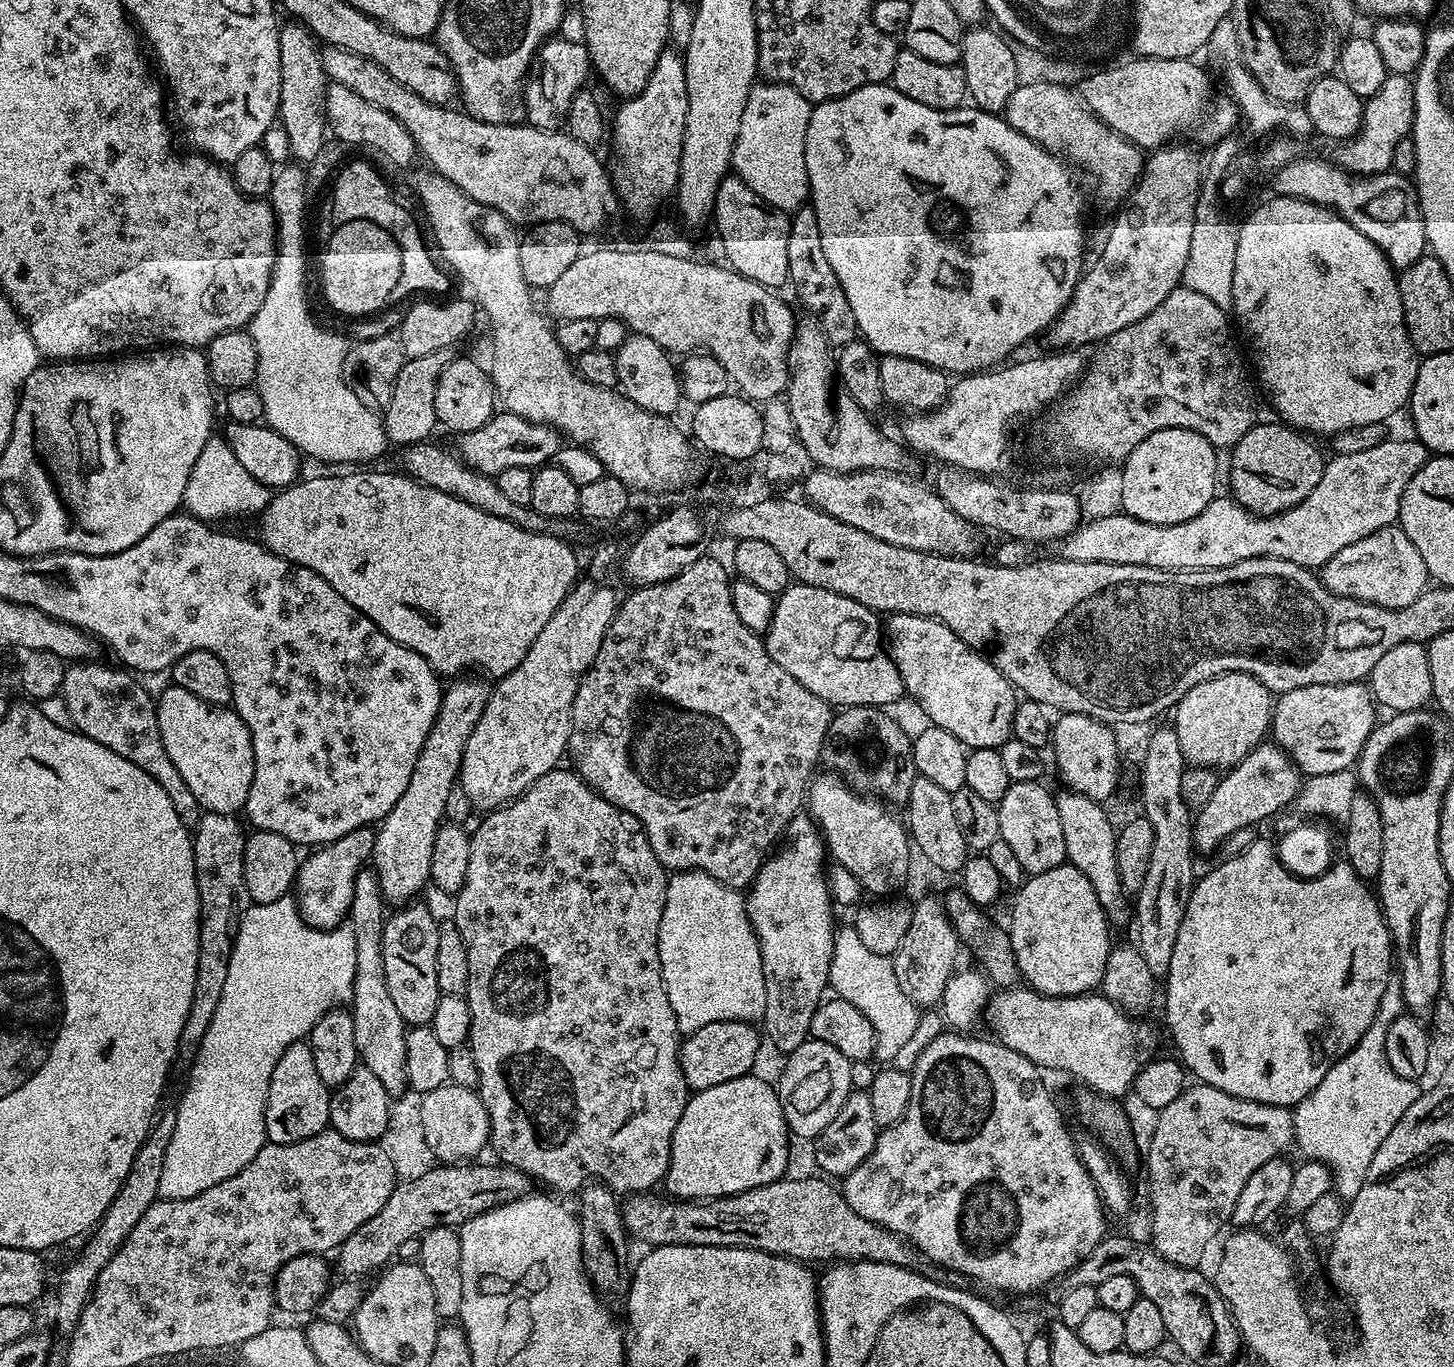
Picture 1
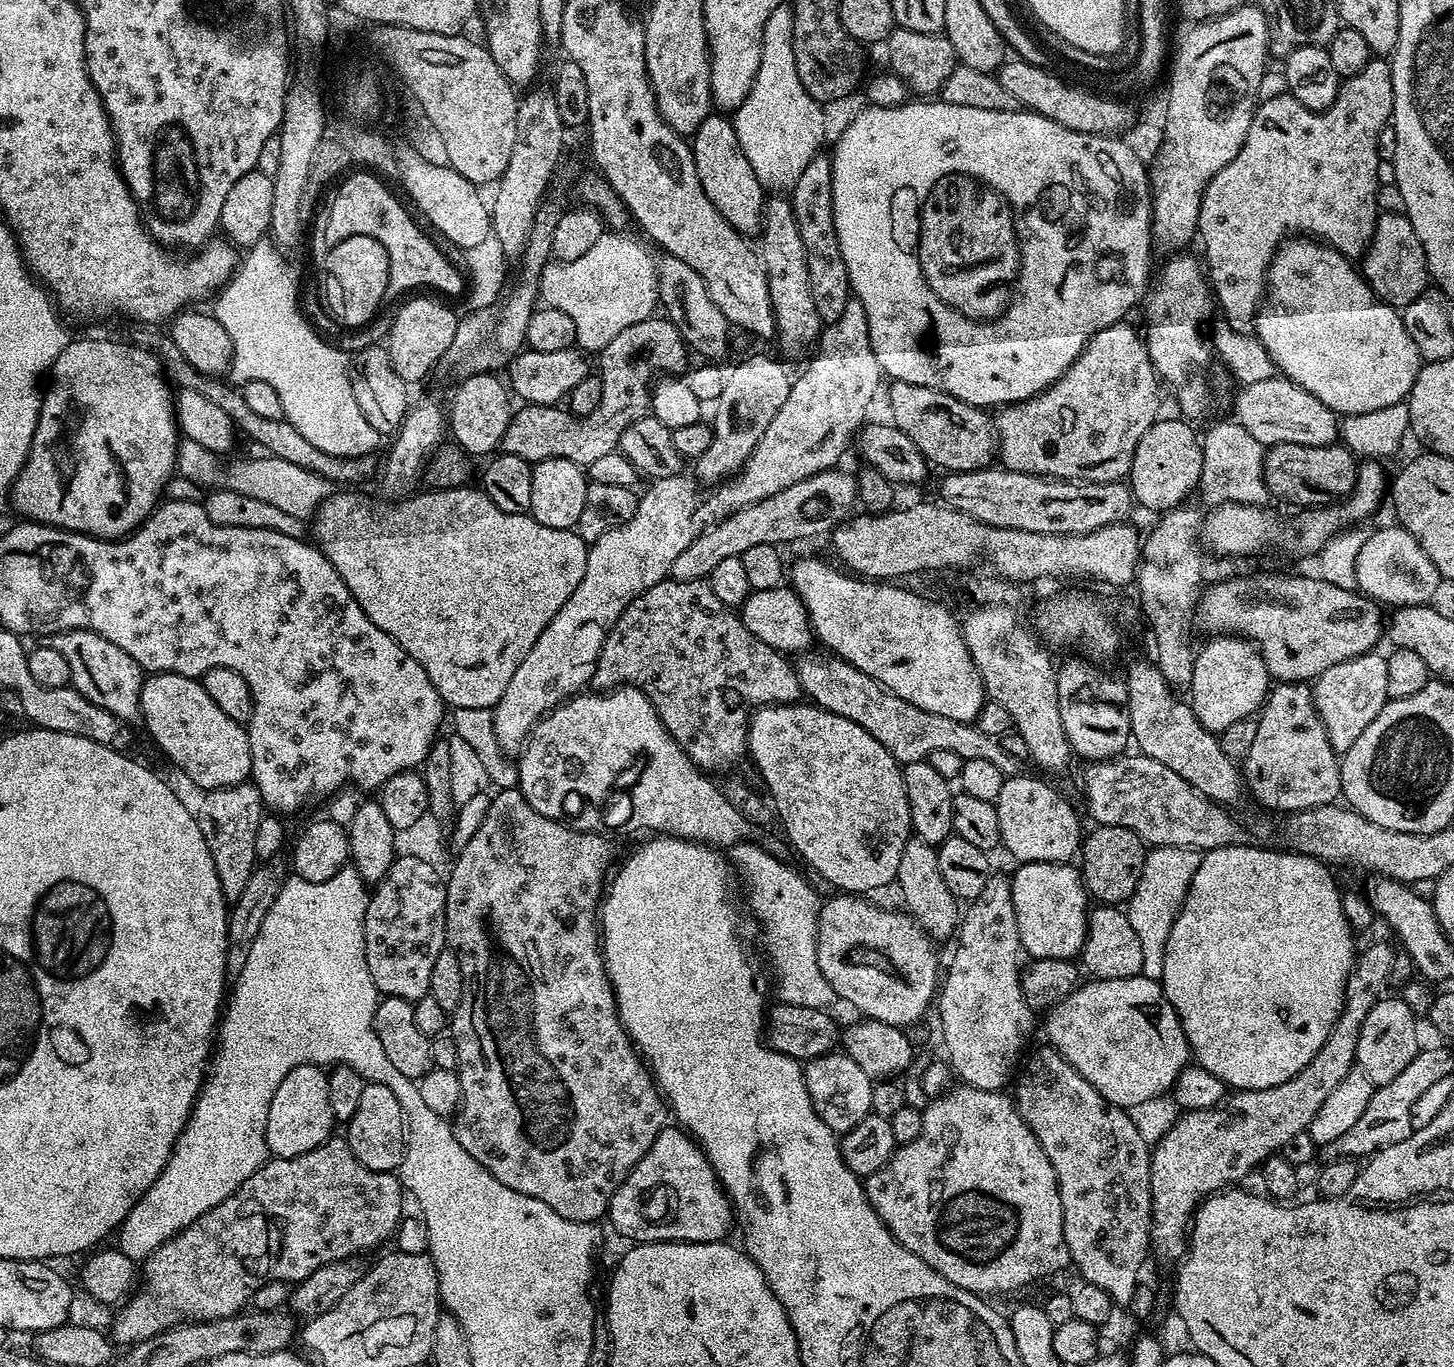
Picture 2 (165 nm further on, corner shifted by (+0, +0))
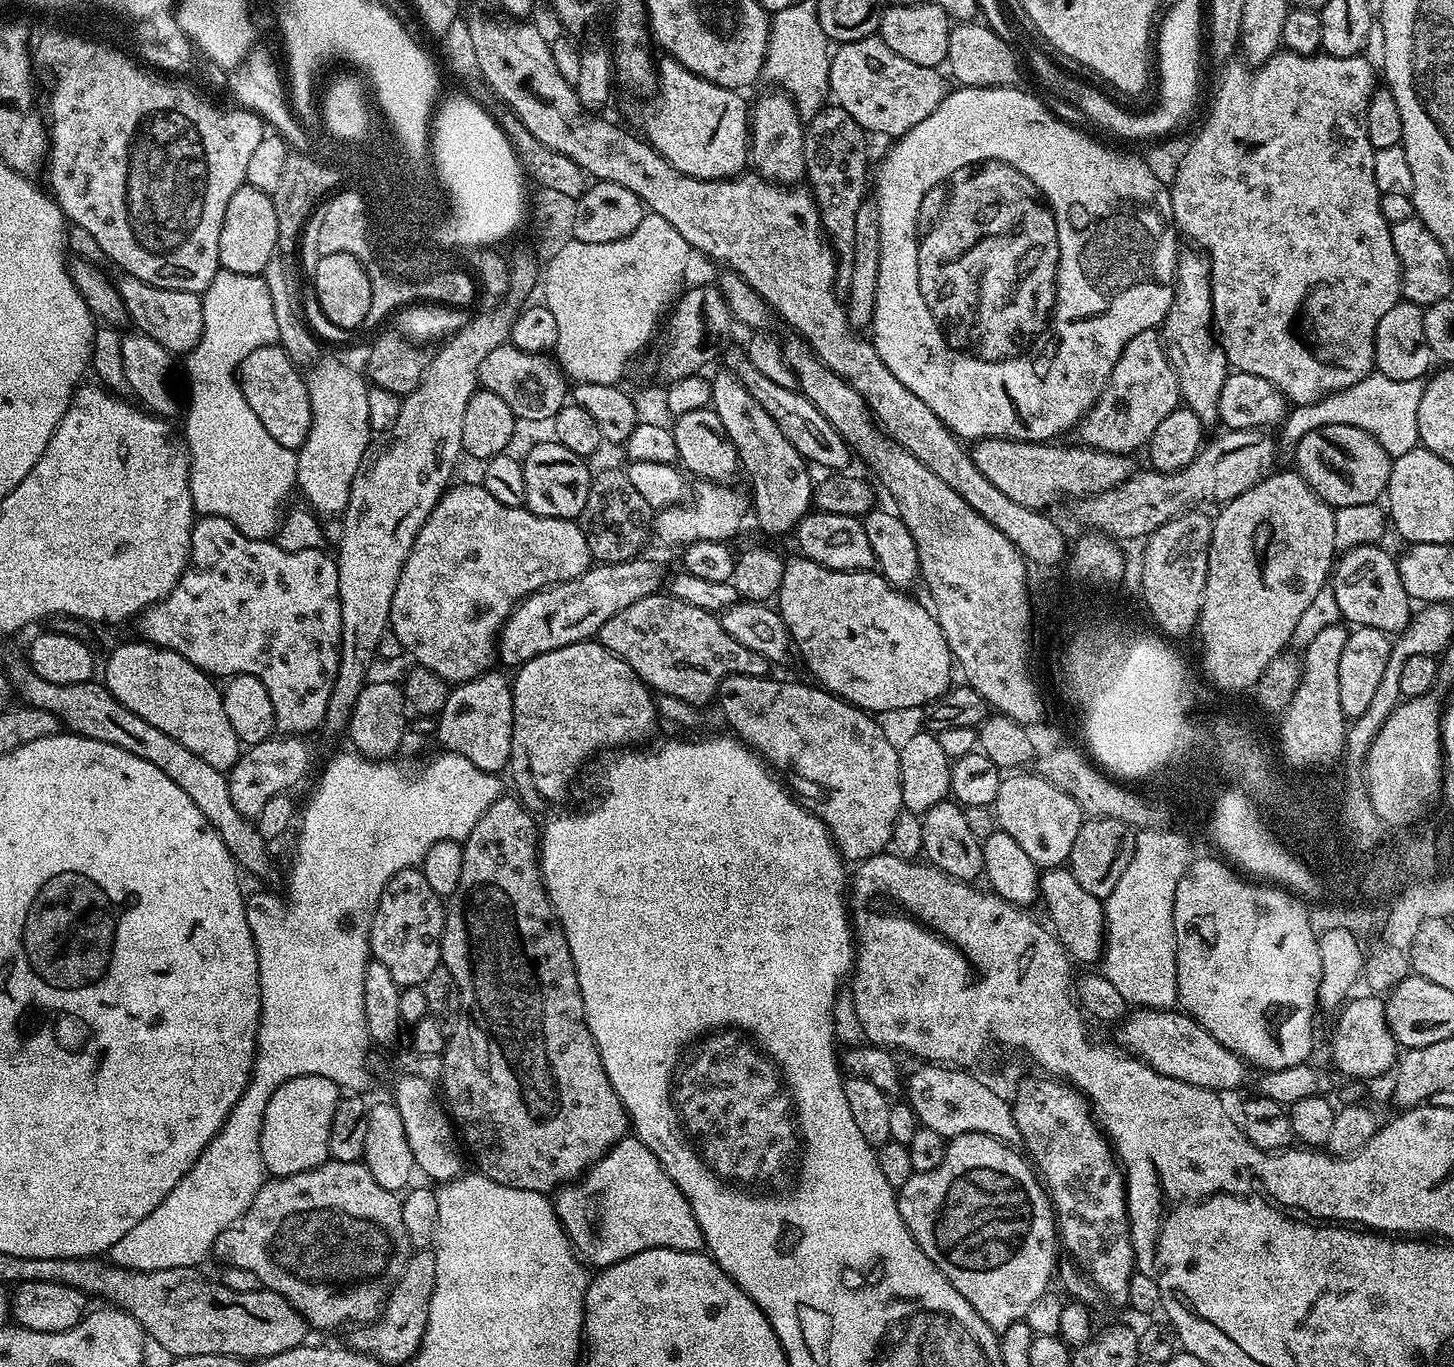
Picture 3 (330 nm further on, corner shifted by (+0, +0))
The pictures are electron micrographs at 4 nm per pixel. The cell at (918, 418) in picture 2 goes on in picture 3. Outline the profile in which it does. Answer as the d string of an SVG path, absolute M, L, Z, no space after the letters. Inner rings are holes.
M978 440L971 445L970 455L974 466L986 478L990 478L993 486L998 486L1010 502L1018 502L1018 506L1048 510L1051 504L1059 502L1063 496L1076 496L1075 498L1087 498L1097 496L1111 488L1117 488L1122 482L1126 482L1134 475L1132 468L1133 457L1118 452L1100 452L1096 448L1087 446L1075 446L1076 448L1063 448L1060 442L1033 442L1031 440Z

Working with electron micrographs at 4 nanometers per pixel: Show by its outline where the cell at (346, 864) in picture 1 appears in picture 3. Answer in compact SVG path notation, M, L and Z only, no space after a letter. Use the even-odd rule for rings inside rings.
M497 670L483 672L449 691L437 719L435 742L446 752L470 758L483 772L503 773L508 767L514 734L514 702L509 677Z

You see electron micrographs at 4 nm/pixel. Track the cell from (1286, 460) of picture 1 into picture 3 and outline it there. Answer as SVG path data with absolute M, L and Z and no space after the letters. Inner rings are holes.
M1322 426L1318 430L1310 430L1310 434L1295 441L1294 448L1295 471L1299 472L1300 477L1322 500L1331 504L1333 509L1361 506L1362 503L1375 504L1387 493L1393 457L1388 456L1386 450L1382 450L1382 442L1378 442L1378 438L1366 434L1366 430L1358 430L1358 426Z

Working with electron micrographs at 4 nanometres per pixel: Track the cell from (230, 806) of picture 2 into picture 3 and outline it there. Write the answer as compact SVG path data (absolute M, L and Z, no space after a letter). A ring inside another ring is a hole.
M296 734L272 736L247 747L241 753L227 775L231 802L240 814L255 818L270 798L291 791L290 788L303 778L310 764L310 748L303 740Z

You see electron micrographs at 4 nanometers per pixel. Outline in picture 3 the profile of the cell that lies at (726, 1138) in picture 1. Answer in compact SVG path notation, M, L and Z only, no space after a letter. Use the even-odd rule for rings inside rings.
M634 1134L624 1136L576 1183L561 1187L554 1196L556 1217L576 1249L577 1256L593 1269L608 1268L614 1262L630 1258L642 1250L669 1248L683 1252L698 1252L704 1248L704 1235L690 1210L690 1202L666 1174L658 1158Z

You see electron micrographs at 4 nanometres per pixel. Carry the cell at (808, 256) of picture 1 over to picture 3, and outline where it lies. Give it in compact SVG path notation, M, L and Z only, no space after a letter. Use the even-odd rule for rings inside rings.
M825 106L815 112L807 121L804 130L804 175L807 187L816 199L816 209L820 215L820 225L828 237L832 250L838 261L838 272L847 278L852 272L854 262L854 222L858 218L858 210L866 203L864 187L870 184L870 168L868 172L868 140L865 130L846 114L846 110L839 106Z

